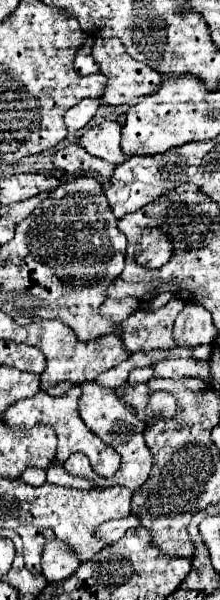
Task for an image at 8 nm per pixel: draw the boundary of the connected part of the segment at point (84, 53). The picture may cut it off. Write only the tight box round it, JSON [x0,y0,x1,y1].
[75,37,99,75]

